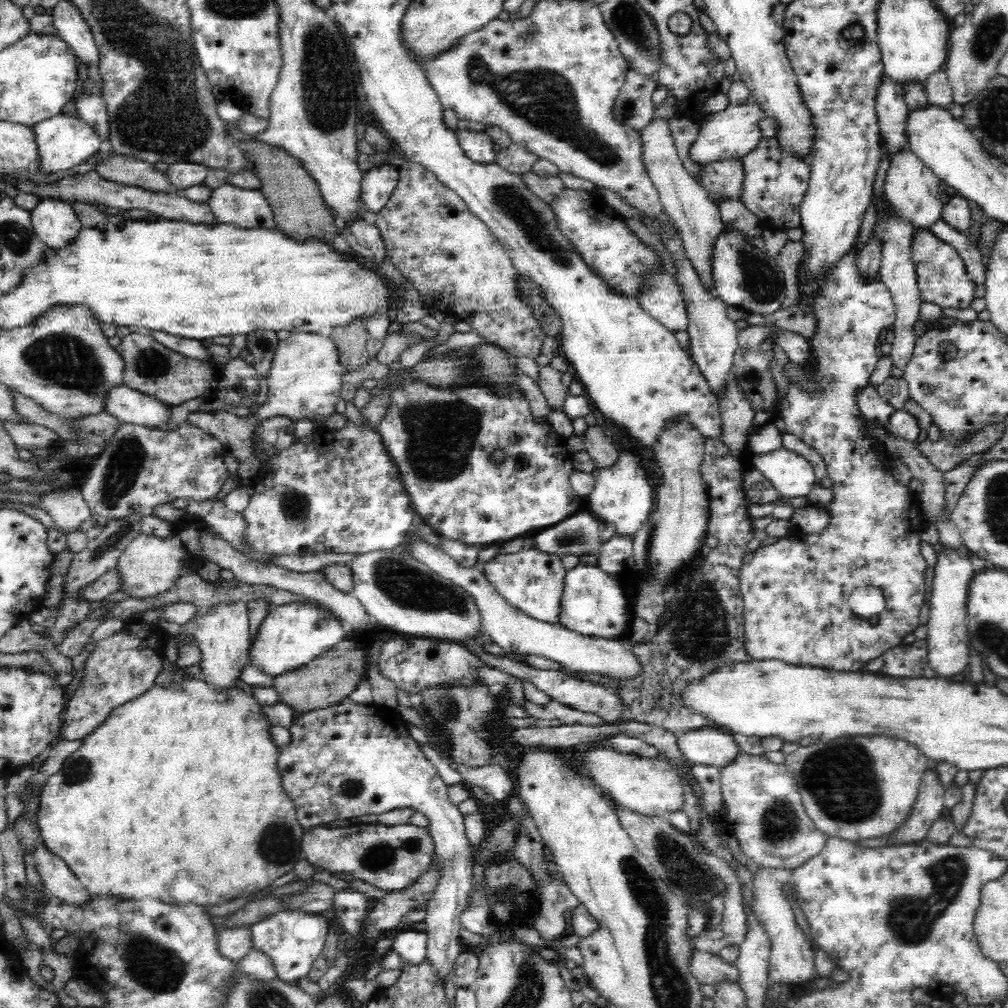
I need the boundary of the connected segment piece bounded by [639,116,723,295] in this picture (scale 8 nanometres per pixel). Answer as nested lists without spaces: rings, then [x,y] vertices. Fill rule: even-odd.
[[[652,116],[652,120],[639,133],[640,153],[643,156],[646,172],[658,191],[665,212],[670,215],[671,220],[679,230],[685,255],[699,275],[705,290],[708,291],[709,295],[712,295],[714,294],[712,248],[715,246],[720,231],[723,230],[723,220],[719,215],[717,204],[709,199],[708,191],[694,180],[692,175],[688,174],[684,163],[678,156],[668,119]]]

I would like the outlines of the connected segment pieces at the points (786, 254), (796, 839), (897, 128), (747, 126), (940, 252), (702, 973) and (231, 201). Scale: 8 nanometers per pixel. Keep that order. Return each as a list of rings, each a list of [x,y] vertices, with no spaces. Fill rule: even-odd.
[[[787,240],[776,256],[776,263],[786,282],[786,298],[778,309],[786,309],[791,305],[796,305],[797,290],[797,268],[805,258],[803,243],[800,241]]]
[[[739,751],[735,760],[720,770],[720,790],[726,806],[722,818],[724,829],[738,840],[742,852],[758,867],[792,871],[825,847],[828,836],[813,823],[807,813],[793,772],[785,764],[772,763],[764,754],[754,756]]]
[[[884,76],[876,92],[875,109],[881,138],[886,142],[888,152],[892,155],[902,148],[906,149],[908,141],[904,126],[908,105],[905,103],[901,85]]]
[[[746,101],[735,107],[712,113],[707,121],[703,121],[698,128],[694,142],[688,146],[690,163],[706,165],[725,158],[744,158],[761,139],[759,120],[764,117],[763,109],[756,101]]]
[[[928,229],[917,230],[913,236],[912,262],[916,271],[918,295],[924,302],[932,302],[944,308],[970,308],[974,302],[976,284],[972,282],[959,252],[952,245],[932,235]]]
[[[694,952],[694,958],[690,962],[690,971],[704,985],[716,986],[721,981],[732,981],[740,985],[739,971],[736,966],[730,965],[720,956],[714,956],[709,952]]]
[[[222,185],[213,189],[208,204],[220,223],[245,229],[275,229],[272,208],[259,190]]]

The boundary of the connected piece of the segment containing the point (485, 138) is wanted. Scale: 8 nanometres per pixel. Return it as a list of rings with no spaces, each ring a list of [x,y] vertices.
[[[456,130],[460,150],[476,164],[494,163],[497,146],[484,131]]]

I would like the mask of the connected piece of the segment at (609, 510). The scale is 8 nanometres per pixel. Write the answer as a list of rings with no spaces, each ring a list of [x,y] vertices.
[[[631,450],[619,452],[619,458],[609,468],[600,471],[592,493],[585,498],[585,508],[602,522],[614,524],[618,534],[634,536],[642,522],[652,515],[654,487],[648,483],[643,459]]]

